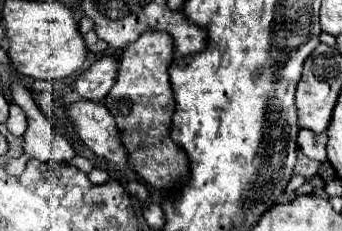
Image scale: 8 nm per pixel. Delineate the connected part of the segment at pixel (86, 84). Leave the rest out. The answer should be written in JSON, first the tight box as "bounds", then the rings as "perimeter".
{"bounds":[75,57,117,101],"perimeter":[[[101,57],[77,77],[75,91],[83,99],[101,101],[109,93],[111,83],[115,83],[115,73],[117,73],[115,57]]]}

